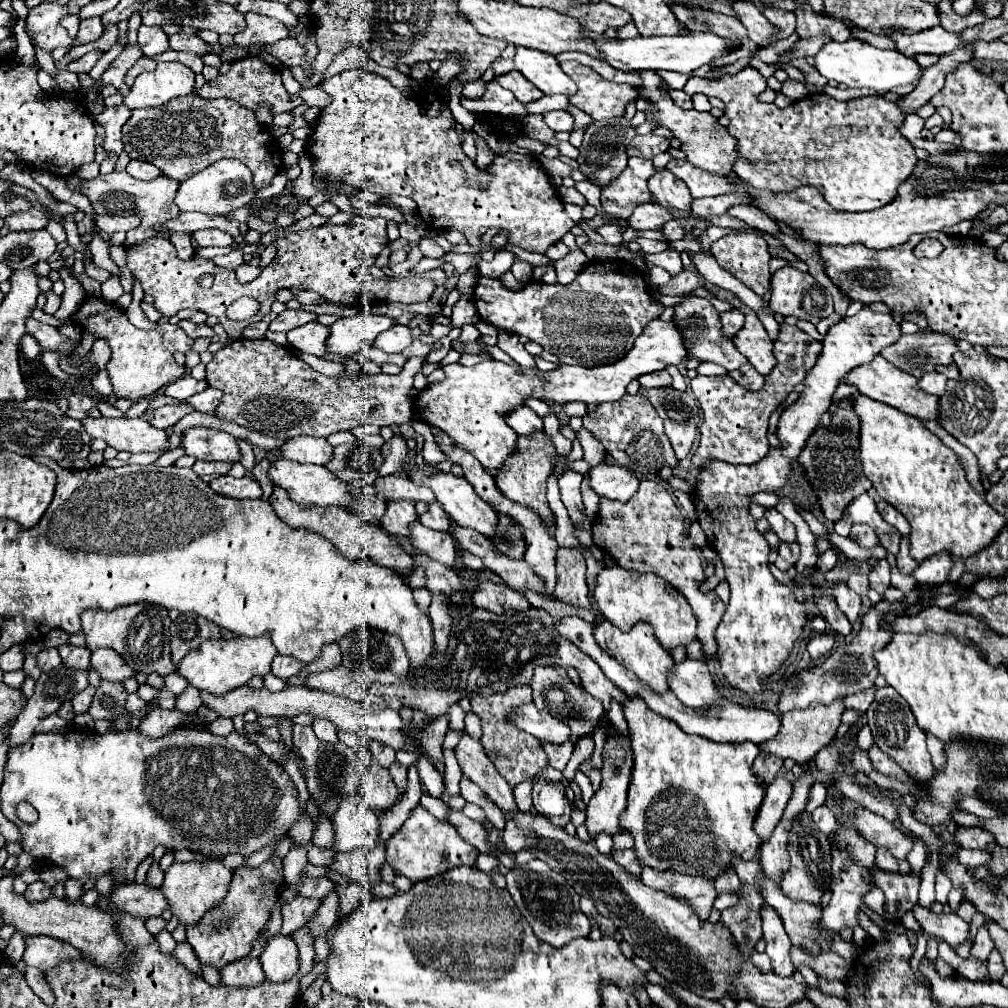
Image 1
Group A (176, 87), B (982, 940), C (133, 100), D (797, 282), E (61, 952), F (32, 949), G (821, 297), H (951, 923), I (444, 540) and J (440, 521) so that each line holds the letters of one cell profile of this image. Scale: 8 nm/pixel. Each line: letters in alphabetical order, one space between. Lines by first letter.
A C
B
D G
E F
H
I
J

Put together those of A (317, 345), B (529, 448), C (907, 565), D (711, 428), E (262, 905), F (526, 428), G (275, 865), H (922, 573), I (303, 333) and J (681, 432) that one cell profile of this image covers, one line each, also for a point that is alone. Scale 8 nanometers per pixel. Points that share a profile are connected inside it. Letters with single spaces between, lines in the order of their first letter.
A I
B
C
D
E G
F
H
J

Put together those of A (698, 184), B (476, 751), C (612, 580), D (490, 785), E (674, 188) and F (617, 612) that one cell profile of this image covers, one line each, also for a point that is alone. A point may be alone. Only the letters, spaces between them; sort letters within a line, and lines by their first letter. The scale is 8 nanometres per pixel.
A
B D
C F
E

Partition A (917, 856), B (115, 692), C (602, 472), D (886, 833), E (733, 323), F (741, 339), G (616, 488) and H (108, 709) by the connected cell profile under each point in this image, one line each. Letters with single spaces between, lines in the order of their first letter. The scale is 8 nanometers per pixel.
A
B H
C G
D
E
F

